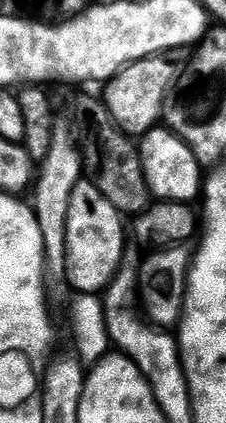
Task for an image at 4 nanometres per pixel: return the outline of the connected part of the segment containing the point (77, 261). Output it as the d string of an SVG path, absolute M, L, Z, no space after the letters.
M94 181L77 184L71 197L71 227L67 229L67 278L83 296L99 296L111 285L123 265L129 243L123 235L124 215L100 192Z

